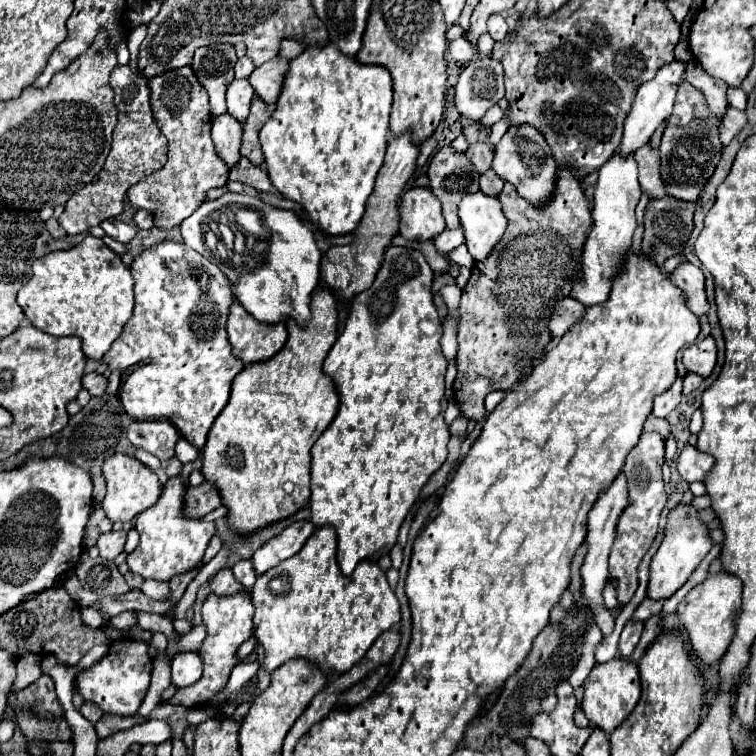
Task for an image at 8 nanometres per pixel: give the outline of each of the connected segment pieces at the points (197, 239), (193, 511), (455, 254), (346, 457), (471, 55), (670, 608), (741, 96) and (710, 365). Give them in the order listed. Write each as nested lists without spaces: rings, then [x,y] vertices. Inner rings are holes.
[[[194,211],[188,219],[182,221],[180,231],[182,231],[184,243],[186,243],[188,247],[192,247],[192,249],[198,251],[200,255],[212,259],[212,253],[210,253],[208,247],[204,245],[204,231],[202,231],[202,227],[198,227],[198,213],[196,213],[196,211]]]
[[[204,481],[202,485],[198,487],[188,487],[186,491],[186,515],[188,517],[204,517],[206,513],[214,511],[216,507],[222,505],[222,495],[220,495],[220,489],[210,483],[210,481]]]
[[[465,243],[452,250],[449,253],[449,257],[454,263],[465,266],[468,269],[472,269],[475,262],[472,256],[469,254]]]
[[[390,245],[372,287],[354,297],[344,331],[324,361],[324,373],[336,383],[340,409],[312,447],[310,509],[316,527],[334,525],[338,535],[338,565],[344,575],[350,575],[362,559],[370,557],[376,561],[392,549],[412,503],[430,475],[440,469],[448,457],[446,445],[450,433],[442,417],[448,361],[440,347],[442,333],[438,332],[442,332],[442,328],[432,303],[432,279],[434,271],[420,251]]]
[[[460,37],[460,39],[456,39],[456,41],[452,41],[452,43],[448,45],[446,55],[450,55],[450,59],[456,61],[456,63],[466,65],[466,63],[470,63],[472,59],[476,59],[478,51],[476,51],[476,47],[474,47],[472,43],[468,43],[464,37]]]
[[[714,545],[714,547],[710,549],[710,553],[708,553],[708,555],[706,555],[706,557],[702,560],[700,565],[690,576],[689,580],[675,592],[674,597],[670,599],[670,603],[666,603],[666,605],[663,606],[661,611],[662,616],[675,612],[676,607],[678,607],[678,603],[681,603],[684,600],[687,593],[697,584],[706,579],[708,576],[708,568],[711,562],[720,555],[720,551],[722,551],[722,545]]]
[[[728,87],[728,105],[736,107],[736,109],[744,109],[746,99],[748,99],[748,95],[740,87]]]
[[[708,335],[704,341],[690,345],[688,349],[684,349],[682,355],[682,363],[686,367],[686,371],[696,373],[700,377],[708,377],[716,365],[716,345],[714,339]]]

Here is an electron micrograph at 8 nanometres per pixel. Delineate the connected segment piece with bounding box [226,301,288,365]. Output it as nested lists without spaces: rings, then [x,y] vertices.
[[[234,301],[230,307],[226,331],[232,353],[246,365],[270,359],[284,347],[288,337],[284,323],[262,325],[260,321],[254,321],[250,313],[238,305],[238,301]]]

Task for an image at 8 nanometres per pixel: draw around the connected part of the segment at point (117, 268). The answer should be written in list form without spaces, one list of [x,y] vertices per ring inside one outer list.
[[[88,235],[82,243],[68,251],[52,251],[32,265],[32,277],[30,281],[18,291],[18,305],[24,309],[24,315],[28,321],[42,329],[44,333],[64,337],[64,335],[76,335],[82,339],[82,351],[90,359],[102,359],[102,355],[110,349],[112,341],[122,333],[122,327],[132,315],[134,307],[134,293],[132,293],[132,273],[122,263],[120,255],[116,255],[112,249],[104,245],[102,239],[96,239]]]

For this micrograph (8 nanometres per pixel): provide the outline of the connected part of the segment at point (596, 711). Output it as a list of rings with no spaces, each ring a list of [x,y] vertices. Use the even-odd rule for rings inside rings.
[[[616,657],[606,663],[596,663],[590,675],[584,681],[584,699],[582,711],[592,721],[592,725],[600,727],[604,733],[612,733],[636,707],[640,699],[640,675],[638,665],[630,659]]]

